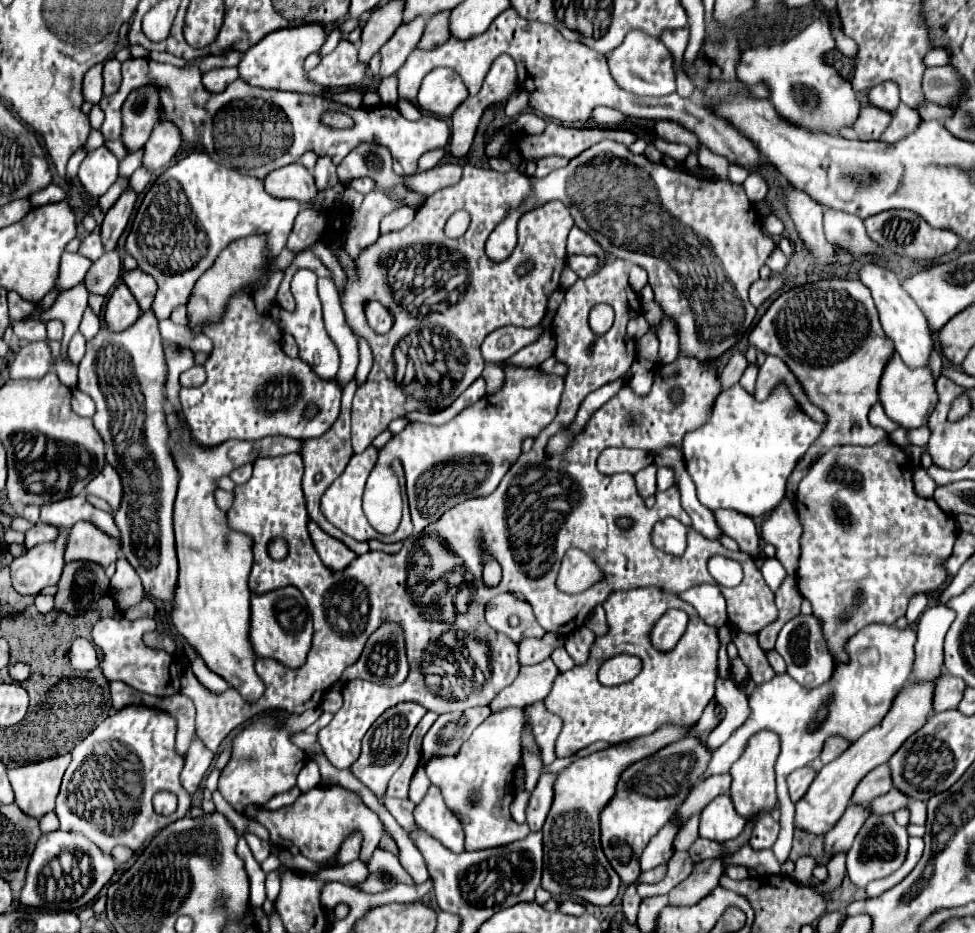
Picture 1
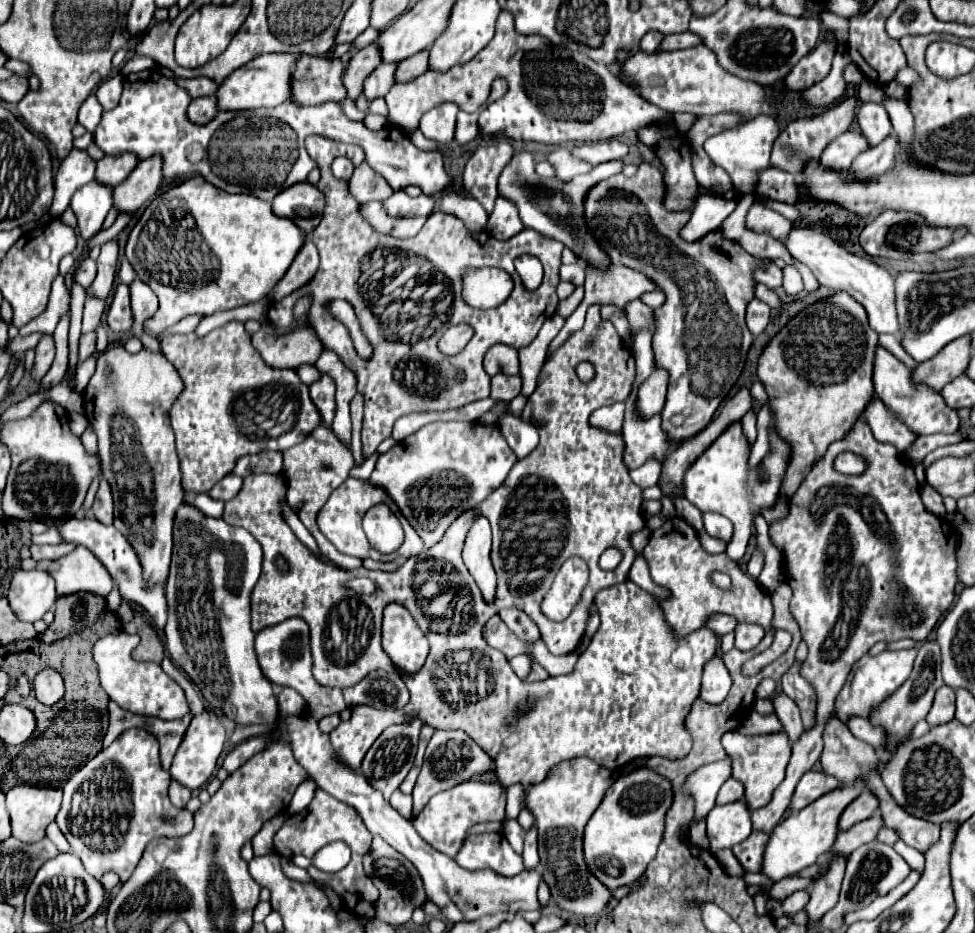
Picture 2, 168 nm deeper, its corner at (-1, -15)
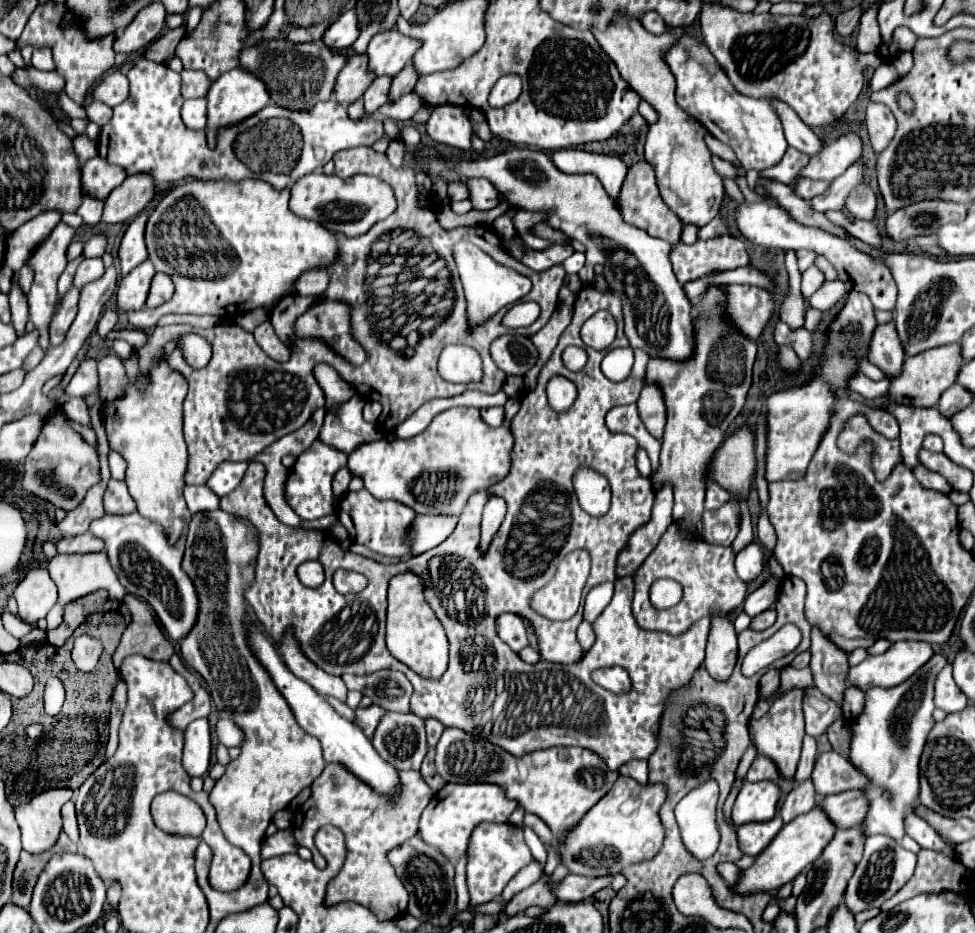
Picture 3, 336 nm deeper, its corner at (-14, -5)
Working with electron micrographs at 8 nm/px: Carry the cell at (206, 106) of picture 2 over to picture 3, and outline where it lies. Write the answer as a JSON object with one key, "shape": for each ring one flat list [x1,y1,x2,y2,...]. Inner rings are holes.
{"shape":[[207,97,185,101,181,109,181,117,187,127,203,129,207,125]]}

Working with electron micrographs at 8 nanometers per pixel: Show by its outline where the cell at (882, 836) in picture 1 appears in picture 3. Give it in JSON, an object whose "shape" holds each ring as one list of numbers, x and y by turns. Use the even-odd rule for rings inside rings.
{"shape":[[885,835,867,837,863,859,857,865,853,877,849,879,849,885,845,891,845,905,851,909,851,913,859,913,869,907,881,907,883,901,893,897,911,879,915,865,917,865,917,855,903,849,891,837,885,837]]}

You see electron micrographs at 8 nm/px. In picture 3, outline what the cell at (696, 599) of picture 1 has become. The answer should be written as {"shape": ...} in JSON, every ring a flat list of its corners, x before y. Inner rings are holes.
{"shape":[[769,577,769,579,765,581,763,587,755,589,755,591,745,599,743,611,745,611,749,617,759,615,761,611,769,609,769,607,775,603,775,599,777,599,777,591,779,591,779,579]]}

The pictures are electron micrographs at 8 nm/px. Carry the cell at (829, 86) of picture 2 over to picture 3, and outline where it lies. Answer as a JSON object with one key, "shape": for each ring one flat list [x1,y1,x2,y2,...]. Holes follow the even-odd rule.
{"shape":[[709,1,701,9,699,23,703,41,739,93,755,99,777,97,789,103,809,127,839,119,859,97,865,83,863,71,883,63,879,53,859,53,853,45,839,41,833,19,825,11,817,17,741,13]]}

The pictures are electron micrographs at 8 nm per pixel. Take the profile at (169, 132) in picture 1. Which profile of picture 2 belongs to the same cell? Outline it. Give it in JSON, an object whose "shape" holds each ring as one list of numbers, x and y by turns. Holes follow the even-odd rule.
{"shape":[[154,155,154,159,144,159,118,187,114,187,112,207,116,207,118,213,134,215,144,207,146,201,152,199,160,187,160,181,162,167,158,155]]}

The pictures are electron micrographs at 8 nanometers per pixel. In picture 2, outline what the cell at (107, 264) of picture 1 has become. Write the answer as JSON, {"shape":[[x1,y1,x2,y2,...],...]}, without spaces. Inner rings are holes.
{"shape":[[88,297,84,305,84,321,82,321,82,333,94,331,100,325,100,317,104,313,104,299]]}

